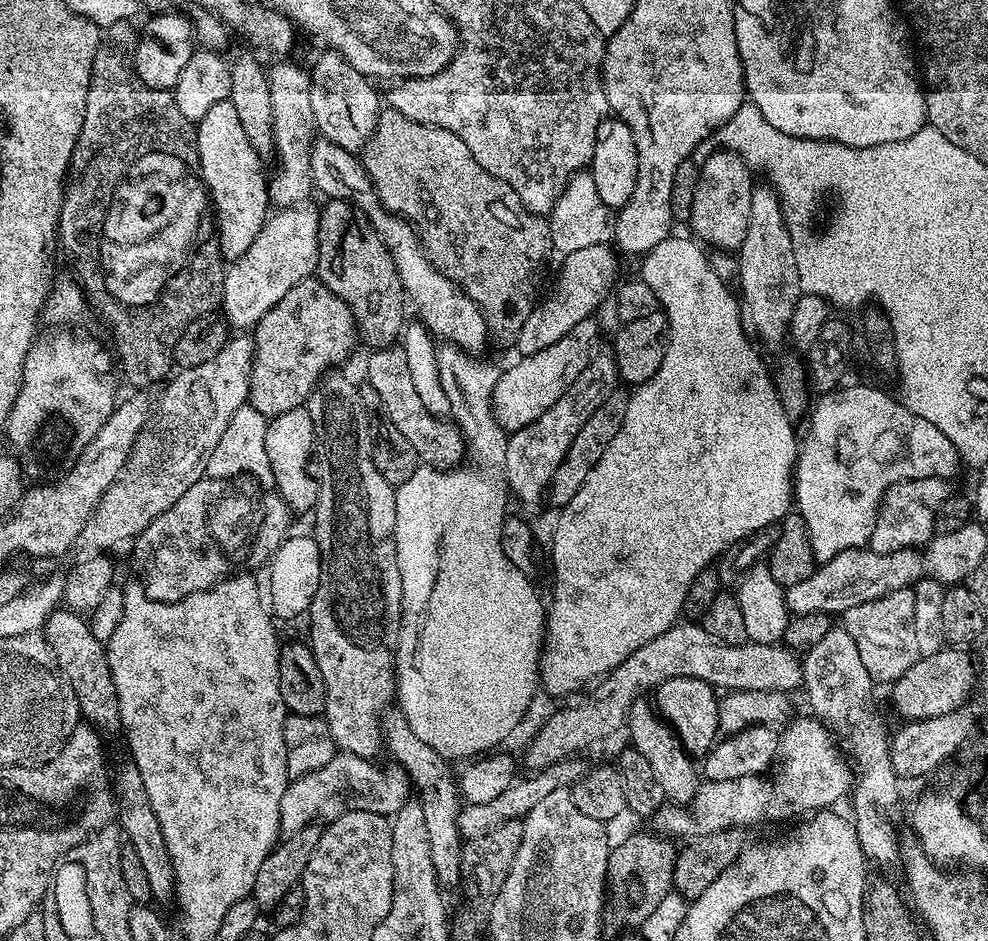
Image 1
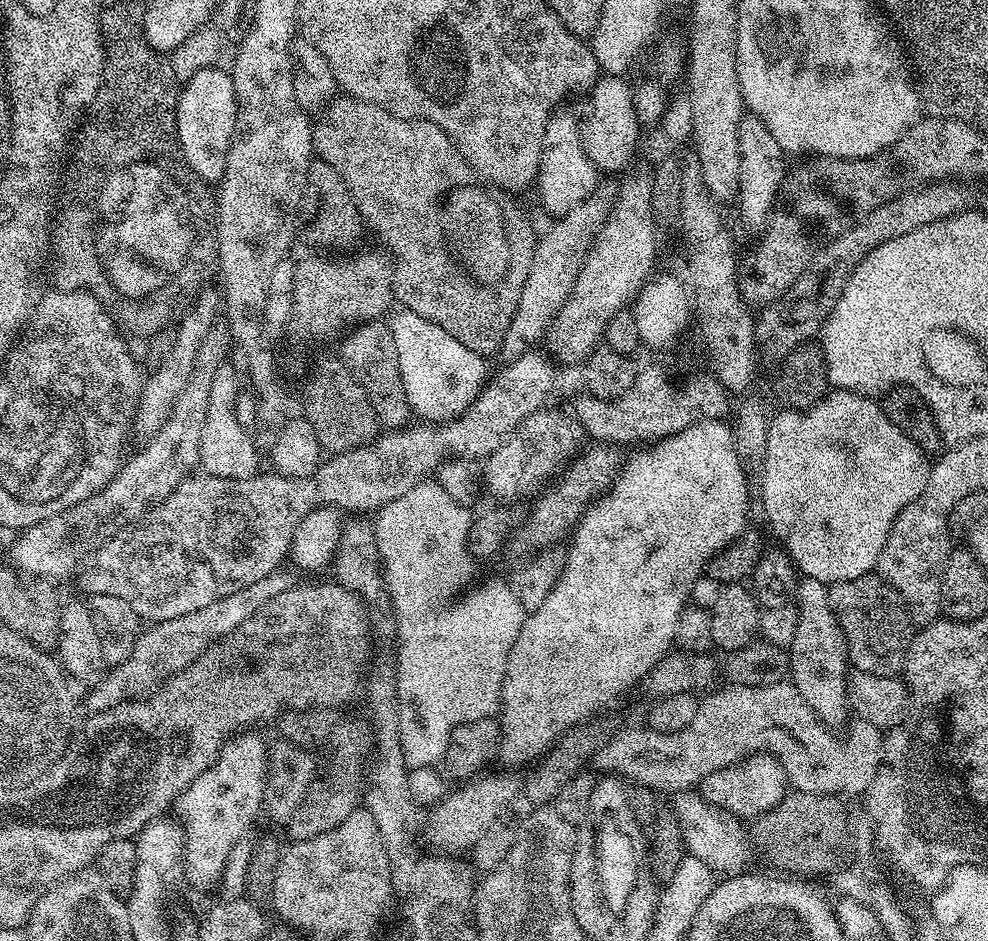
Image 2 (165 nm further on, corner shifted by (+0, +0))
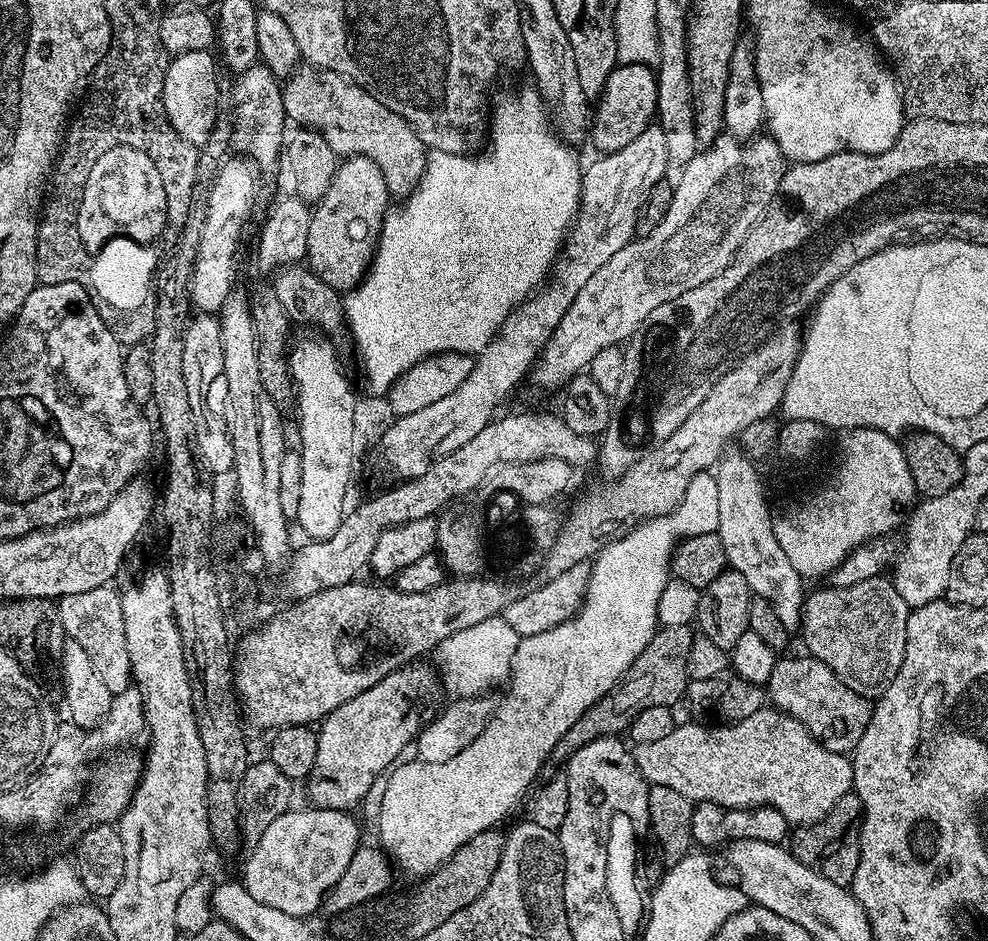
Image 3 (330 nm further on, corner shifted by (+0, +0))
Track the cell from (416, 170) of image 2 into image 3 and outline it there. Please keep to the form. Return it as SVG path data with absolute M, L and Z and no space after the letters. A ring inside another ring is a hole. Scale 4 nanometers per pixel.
M305 63L283 81L284 115L296 126L311 126L330 142L337 157L366 156L378 162L389 193L407 193L424 174L426 149L416 131L348 76L332 68Z

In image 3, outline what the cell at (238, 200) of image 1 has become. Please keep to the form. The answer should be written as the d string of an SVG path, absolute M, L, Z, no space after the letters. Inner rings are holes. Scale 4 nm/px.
M211 51L187 52L172 56L164 79L164 109L178 134L197 146L207 145L218 119L216 103L220 100L220 84L216 81L218 60Z

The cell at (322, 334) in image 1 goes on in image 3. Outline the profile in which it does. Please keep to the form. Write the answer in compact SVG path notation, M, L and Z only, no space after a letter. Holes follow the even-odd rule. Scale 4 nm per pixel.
M357 155L341 159L330 186L326 186L326 194L312 208L307 267L331 288L355 288L371 269L376 245L380 243L380 228L390 207L388 199L388 183L382 170L378 170L378 162Z

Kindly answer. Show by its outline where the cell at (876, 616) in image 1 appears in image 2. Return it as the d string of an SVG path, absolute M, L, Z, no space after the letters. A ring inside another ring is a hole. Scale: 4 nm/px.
M869 574L847 580L841 584L834 584L828 588L828 600L836 612L836 620L844 632L844 639L848 641L848 659L851 667L857 672L879 673L883 664L891 660L899 661L910 647L910 617L904 599L892 589L879 575Z

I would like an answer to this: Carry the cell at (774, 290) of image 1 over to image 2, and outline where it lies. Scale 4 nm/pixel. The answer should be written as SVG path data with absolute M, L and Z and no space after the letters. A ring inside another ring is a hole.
M745 114L738 126L738 158L740 159L740 220L744 224L753 224L757 230L763 229L776 201L778 190L784 181L786 154L774 134L766 130L766 122L757 116Z

